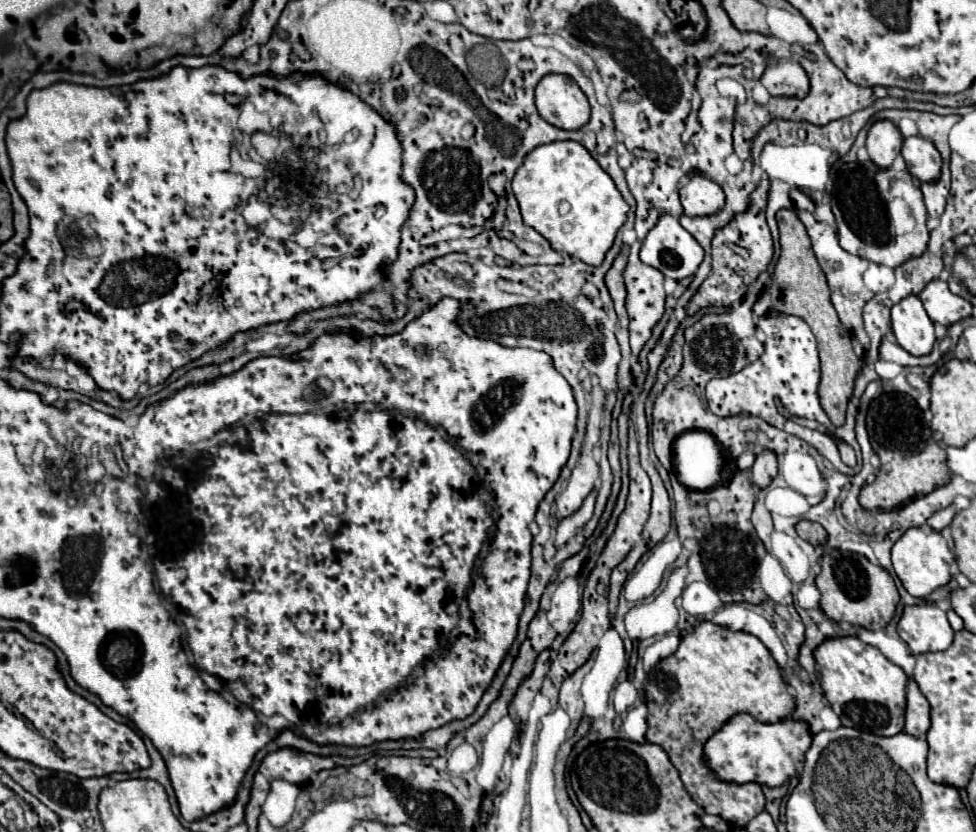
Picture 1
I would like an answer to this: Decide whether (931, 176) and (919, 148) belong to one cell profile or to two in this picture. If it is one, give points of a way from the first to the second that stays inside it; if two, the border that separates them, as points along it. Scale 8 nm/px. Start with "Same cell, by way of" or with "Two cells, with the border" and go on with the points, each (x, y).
Same cell, by way of (926, 160)

